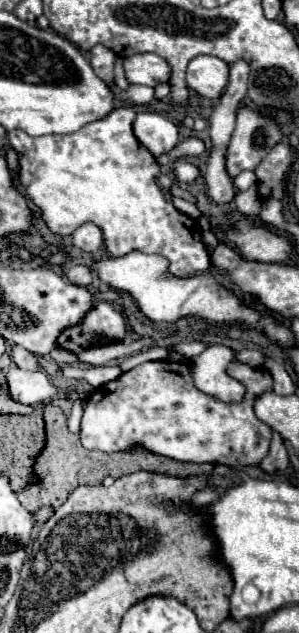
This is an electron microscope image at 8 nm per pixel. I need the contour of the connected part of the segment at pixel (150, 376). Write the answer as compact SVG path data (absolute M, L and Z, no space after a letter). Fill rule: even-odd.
M168 360L144 362L94 390L84 408L82 444L90 450L120 452L130 442L142 442L154 454L180 462L210 462L232 468L258 466L268 454L272 430L256 418L252 406L262 390L272 390L272 376L268 370L250 368L240 362L232 362L226 372L246 386L242 402L228 404L200 392L192 382L188 364Z

